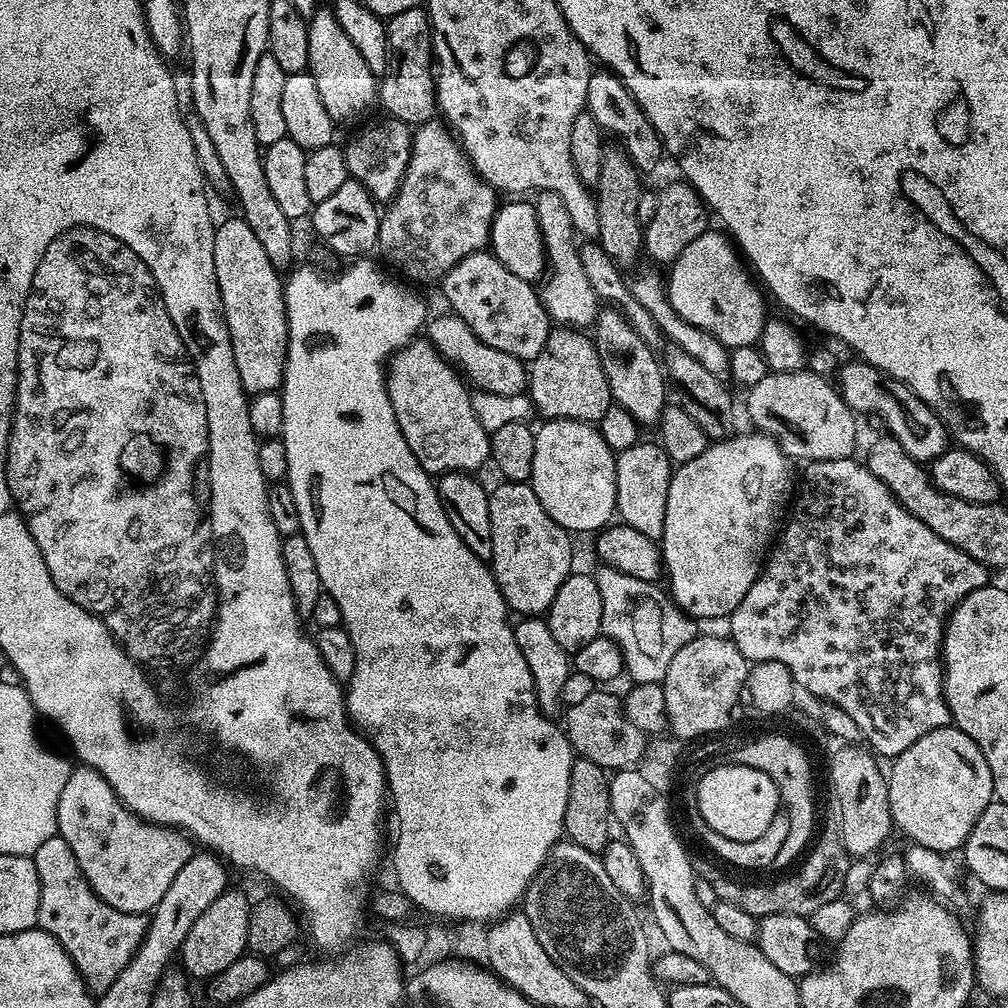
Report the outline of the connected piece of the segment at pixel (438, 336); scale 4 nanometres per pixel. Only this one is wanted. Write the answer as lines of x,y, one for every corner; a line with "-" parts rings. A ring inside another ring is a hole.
433,315
426,324
426,339
435,346
438,354
442,354
453,368
459,370
473,389
503,396
521,395
528,387
528,368
525,361
514,358
514,354
502,354
502,350
494,350
494,346
482,344
460,316
447,315

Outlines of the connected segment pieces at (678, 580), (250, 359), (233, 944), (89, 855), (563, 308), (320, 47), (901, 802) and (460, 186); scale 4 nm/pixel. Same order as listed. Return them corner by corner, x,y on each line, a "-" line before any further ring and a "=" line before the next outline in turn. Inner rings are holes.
755,430
749,431
749,433
749,436
733,434
728,439
709,443
708,448
702,450
702,454
698,454
698,458
690,458
690,462
679,465
672,473
670,494
666,494
666,526
664,527
664,535
662,537
662,555
666,580
668,576
669,589
667,588
667,591
670,593
672,603
684,615
691,616
697,622
716,620
719,616
724,616
724,618
731,617
732,611
738,606
738,602
742,602
742,598
746,598
746,590
750,590
750,586
754,583
756,577
760,575
762,561
773,547
774,541
781,531
782,521
790,508
788,491
792,488
793,461
780,449
778,442
773,440
772,437
765,436
763,432
=
244,219
224,220
216,224
216,233
214,234
214,274
218,278
220,301
224,307
224,321
228,327
230,342
234,350
234,366
238,366
238,378
242,382
245,393
257,396
258,394
277,391
284,383
284,367
286,366
286,354
288,353
288,309
284,306
284,285
281,273
270,262
270,258
266,255
266,249
262,247
262,242
258,242
254,230
250,230
250,226
=
226,890
214,902
210,902
206,914
190,926
190,934
186,934
184,947
178,953
179,963
189,977
211,981
212,977
222,974
230,962
245,955
248,947
248,919
252,913
250,900
240,892
=
83,766
73,767
70,778
66,778
66,787
58,798
56,831
62,838
66,838
66,846
70,846
94,894
98,894
102,902
114,906
114,910
123,912
151,913
158,902
162,902
162,894
170,890
170,882
174,882
178,870
182,870
182,866
186,866
194,854
193,841
185,833
165,828
162,824
150,824
137,816
121,802
118,794
114,794
110,782
106,782
100,772
=
536,192
534,196
538,226
542,230
542,242
546,257
546,279
543,281
542,299
548,311
549,321
566,328
588,330
595,325
598,311
598,297
594,286
586,278
586,270
582,270
582,260
577,244
577,225
572,223
570,210
566,210
566,202
562,202
562,194
553,192
=
319,7
315,14
309,17
308,34
309,39
309,55
308,71
317,83
318,94
321,95
322,104
326,107
326,112
332,119
333,123
342,124
342,122
352,122
362,114
366,113
378,100
378,78
366,65
366,60
362,54
354,47
342,30
342,26
338,25
338,20
329,7
=
949,726
947,728
939,728
938,730
930,730
930,734
922,734
922,738
918,738
918,742
914,742
914,746
910,746
906,750
902,750
902,754
895,757
891,761
892,769
887,769
886,779
888,782
888,801
890,802
890,814
892,822
897,833
901,832
904,836
909,836
912,844
920,844
923,847
929,847
941,854
949,854
955,850
963,849
966,838
970,834
970,830
974,830
974,822
978,822
978,818
982,814
982,810
986,810
988,804
993,803
994,793
992,791
992,775
990,774
990,766
986,766
986,758
982,754
982,750
978,750
976,743
966,735
961,728
=
433,118
413,133
412,154
399,192
383,211
379,224
378,252
411,283
443,281
446,273
464,257
483,251
490,242
492,219
498,207
498,194
477,175
475,168
443,121

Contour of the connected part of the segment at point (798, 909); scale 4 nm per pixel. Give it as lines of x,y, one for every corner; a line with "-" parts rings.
839,835
824,836
821,840
820,838
821,836
811,845
807,855
799,861
800,869
785,880
776,880
773,884
739,884
738,881
731,880
720,872
707,873
706,879
714,886
717,900
734,902
734,906
746,910
746,914
751,916
757,918
768,915
811,917
812,912
818,910
818,906
841,899
850,863
848,851
844,848

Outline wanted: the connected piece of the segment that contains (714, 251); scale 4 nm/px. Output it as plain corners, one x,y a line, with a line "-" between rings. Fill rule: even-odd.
709,230
698,234
698,238
678,254
666,272
668,301
679,316
690,322
690,326
718,338
725,348
753,346
764,329
765,293
735,243
720,232

